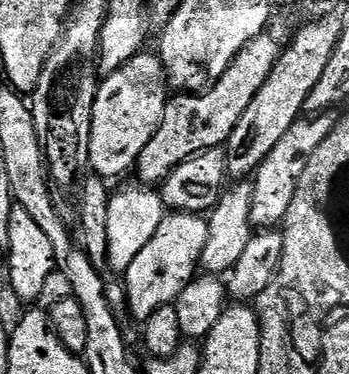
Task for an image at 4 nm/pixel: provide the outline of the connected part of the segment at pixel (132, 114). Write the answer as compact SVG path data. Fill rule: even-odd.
M141 54L126 62L116 72L107 73L99 81L92 107L88 162L97 177L131 173L136 160L164 120L164 107L170 99L166 77L159 55ZM168 91L168 92L167 92ZM96 171L96 172L95 172Z

